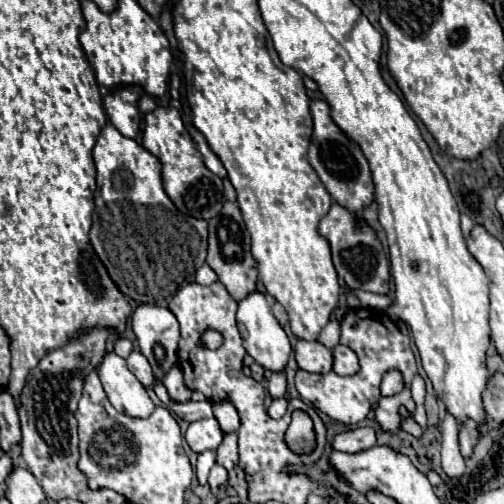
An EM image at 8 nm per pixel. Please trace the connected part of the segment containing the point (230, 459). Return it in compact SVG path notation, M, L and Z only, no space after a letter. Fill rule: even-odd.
M237 432L225 436L225 440L221 442L221 446L217 448L217 464L225 466L227 470L233 470L239 462L239 454L237 454Z

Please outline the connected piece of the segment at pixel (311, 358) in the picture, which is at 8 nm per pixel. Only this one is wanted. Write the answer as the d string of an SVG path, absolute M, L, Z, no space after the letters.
M299 340L295 348L295 358L297 358L299 368L307 372L325 374L333 370L333 350L323 346L321 342Z

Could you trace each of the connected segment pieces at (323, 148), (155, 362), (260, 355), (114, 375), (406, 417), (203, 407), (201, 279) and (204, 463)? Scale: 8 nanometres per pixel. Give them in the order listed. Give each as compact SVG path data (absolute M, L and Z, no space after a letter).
M325 100L311 102L311 116L313 116L313 136L309 144L309 162L315 168L317 176L325 184L327 192L333 196L337 204L351 212L361 212L365 204L371 202L373 196L373 182L369 162L359 150L359 146L339 130L329 114L329 104Z
M139 304L131 316L133 332L141 354L151 362L157 382L161 382L177 358L179 322L169 308L159 304Z
M251 292L247 294L243 300L239 300L239 308L237 308L237 328L241 332L243 338L243 348L247 350L249 356L253 356L257 360L257 364L261 364L267 370L285 370L287 366L287 358L291 354L291 344L289 338L283 330L283 326L277 322L277 318L271 312L271 304L267 302L263 292Z
M115 352L107 354L99 366L99 378L117 412L133 418L147 418L153 412L155 404L135 374L129 372L125 358Z
M399 408L399 414L401 414L401 418L403 418L403 422L401 422L401 430L405 430L405 432L409 432L409 434L413 434L413 436L421 436L421 426L415 422L415 418L413 418L413 414L407 410L407 408Z
M167 400L167 408L187 420L187 422L195 422L195 420L201 420L201 418L211 418L213 416L213 410L211 410L211 402L173 402L173 400Z
M203 264L203 266L197 270L197 276L195 276L195 280L197 280L199 284L207 286L207 284L213 284L213 282L217 282L217 274L213 272L213 268L211 268L209 264Z
M205 451L198 454L196 463L196 476L201 485L208 483L208 476L210 469L216 464L216 452L215 451Z

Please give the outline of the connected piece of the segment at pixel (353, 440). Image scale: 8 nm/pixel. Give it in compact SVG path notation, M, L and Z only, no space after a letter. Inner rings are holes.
M355 428L349 432L341 432L333 438L333 448L341 450L341 452L349 452L349 454L367 450L375 444L377 444L375 428Z

